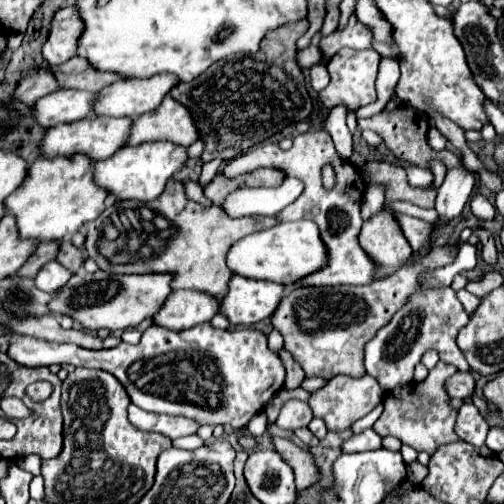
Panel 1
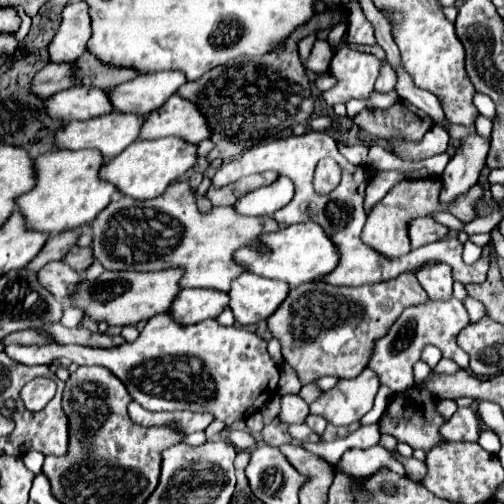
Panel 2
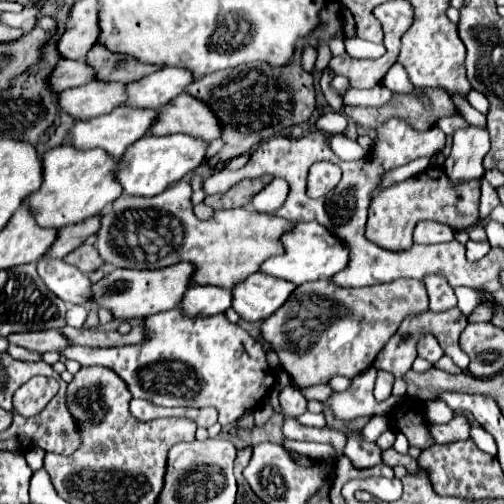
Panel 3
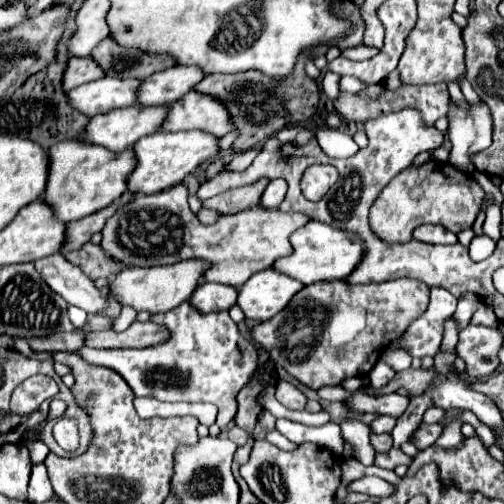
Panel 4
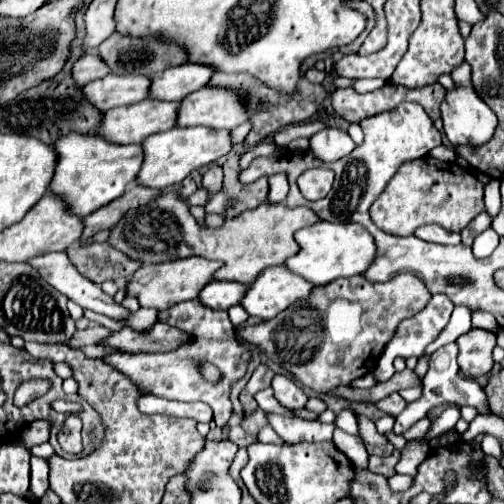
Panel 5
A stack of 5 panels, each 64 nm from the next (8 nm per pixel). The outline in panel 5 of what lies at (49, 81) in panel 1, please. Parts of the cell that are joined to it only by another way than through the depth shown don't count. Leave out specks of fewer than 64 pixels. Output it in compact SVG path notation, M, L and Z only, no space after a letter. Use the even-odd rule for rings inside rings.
M84 54L80 56L76 62L74 62L74 68L72 68L72 78L76 84L84 86L88 84L90 80L96 80L96 78L104 78L106 74L110 74L108 66L100 60L100 56L96 54Z

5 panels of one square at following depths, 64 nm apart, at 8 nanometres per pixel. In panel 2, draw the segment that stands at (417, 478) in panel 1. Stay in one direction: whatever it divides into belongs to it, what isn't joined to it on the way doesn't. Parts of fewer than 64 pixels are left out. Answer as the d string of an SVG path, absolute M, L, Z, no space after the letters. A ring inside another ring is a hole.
M398 454L398 460L402 460L402 464L404 464L406 472L408 472L408 478L420 482L422 476L426 474L426 464L424 464L424 462L420 462L420 460L416 460L416 458L402 458L400 454Z

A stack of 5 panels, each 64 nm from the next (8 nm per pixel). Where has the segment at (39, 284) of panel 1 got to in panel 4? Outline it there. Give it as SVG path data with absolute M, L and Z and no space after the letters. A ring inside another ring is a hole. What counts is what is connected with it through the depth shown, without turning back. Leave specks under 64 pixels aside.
M46 256L34 264L44 282L68 304L86 312L100 312L106 306L108 298L94 286L92 280L88 280L88 276L84 276L80 268L70 264L64 256Z

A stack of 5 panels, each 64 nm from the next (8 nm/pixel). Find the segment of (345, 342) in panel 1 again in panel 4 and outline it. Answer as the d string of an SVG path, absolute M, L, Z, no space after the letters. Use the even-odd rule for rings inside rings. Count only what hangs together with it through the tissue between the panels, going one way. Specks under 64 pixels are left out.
M414 278L366 286L324 280L304 286L272 320L254 326L252 338L300 384L318 390L320 386L334 386L342 378L366 376L378 362L382 350L396 340L412 320L422 316L426 308L428 286Z

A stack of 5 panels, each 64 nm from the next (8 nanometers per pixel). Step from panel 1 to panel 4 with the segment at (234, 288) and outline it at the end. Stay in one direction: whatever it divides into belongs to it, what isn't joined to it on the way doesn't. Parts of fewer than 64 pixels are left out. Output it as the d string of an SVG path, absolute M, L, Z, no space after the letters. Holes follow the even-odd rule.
M272 268L254 274L238 290L236 304L248 320L264 322L278 314L304 284L292 280Z

